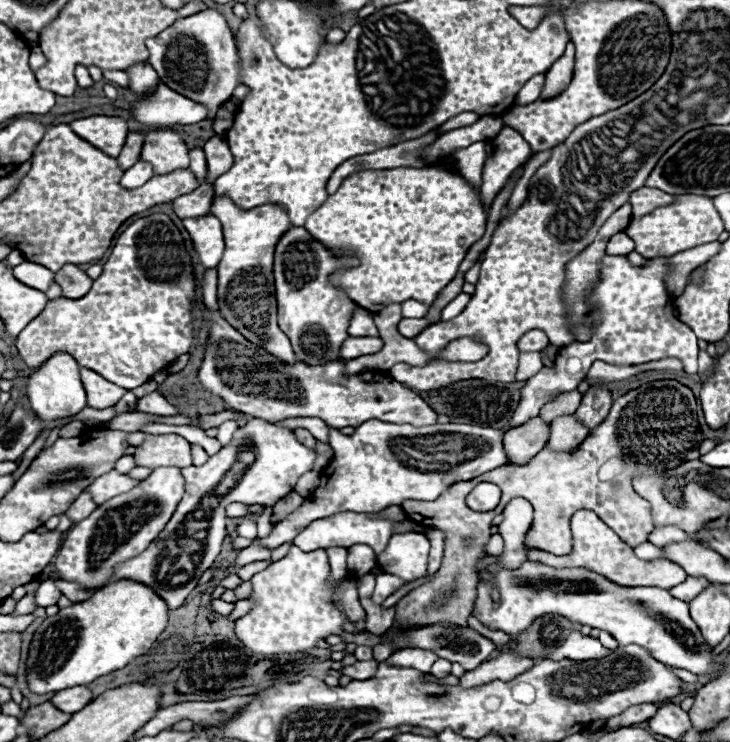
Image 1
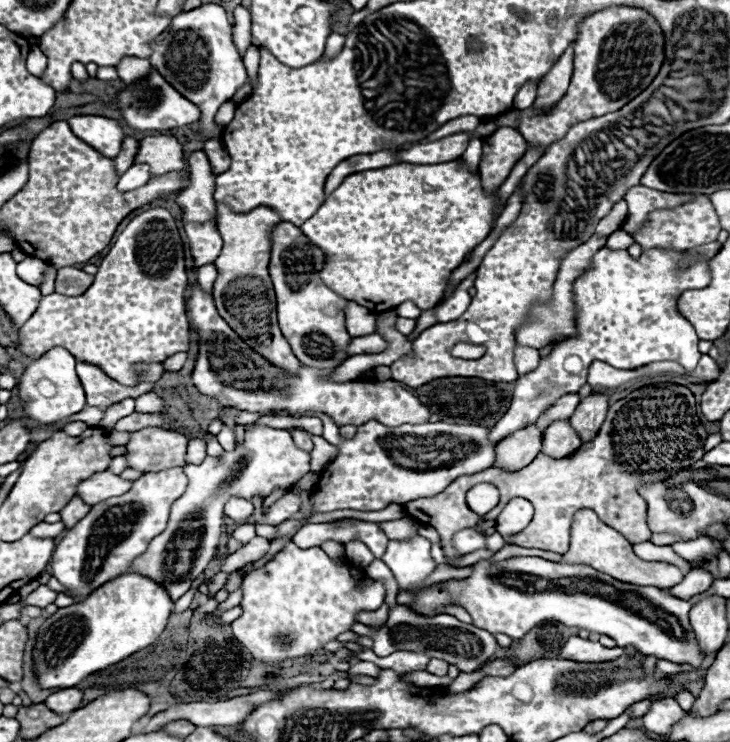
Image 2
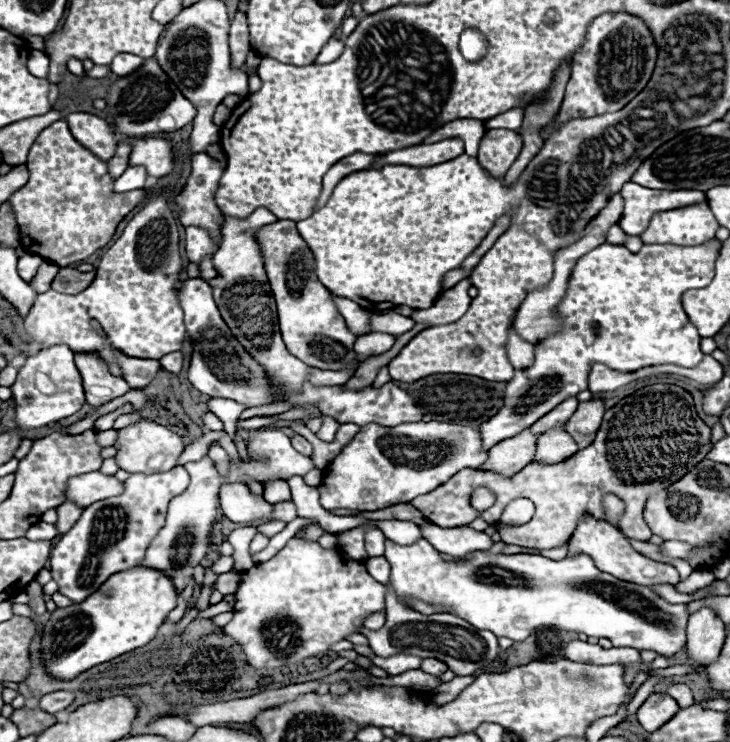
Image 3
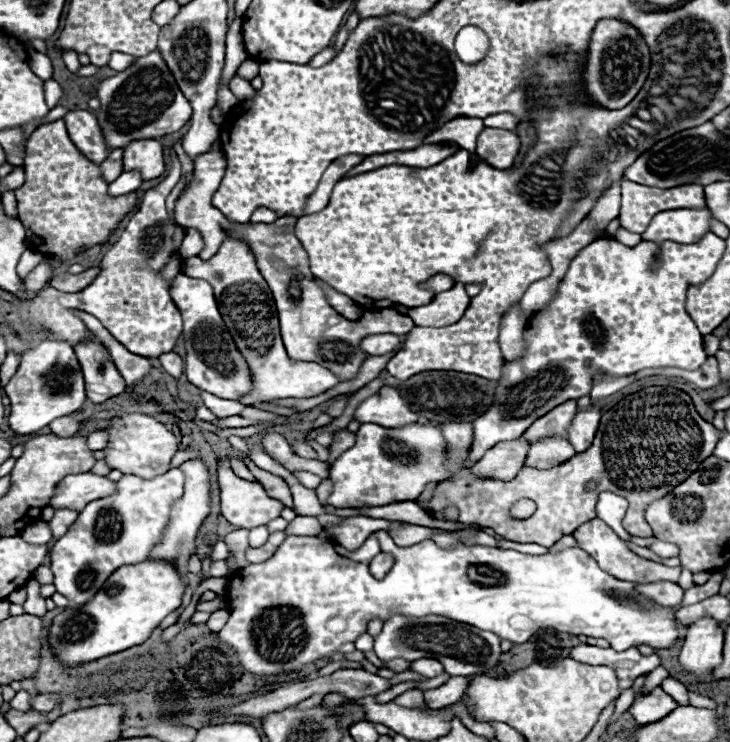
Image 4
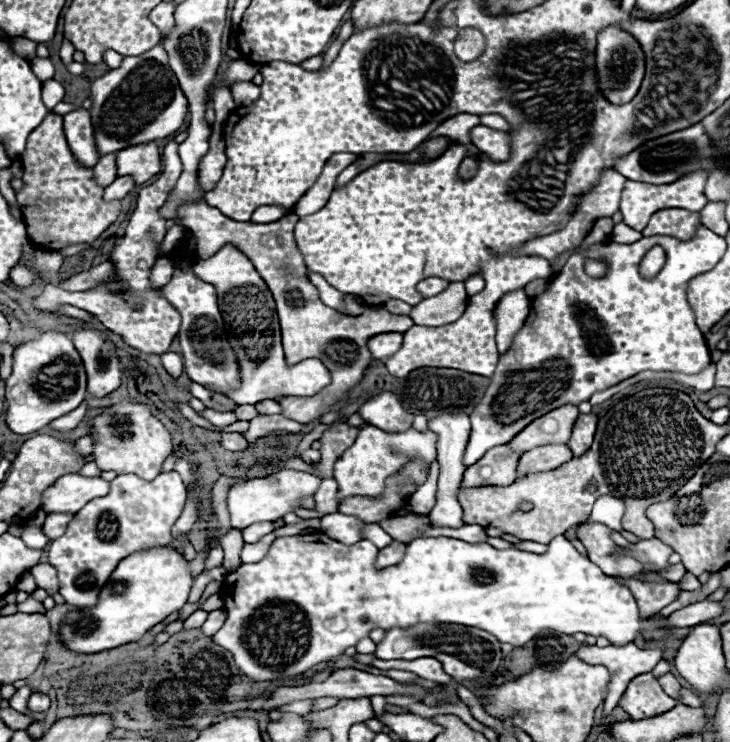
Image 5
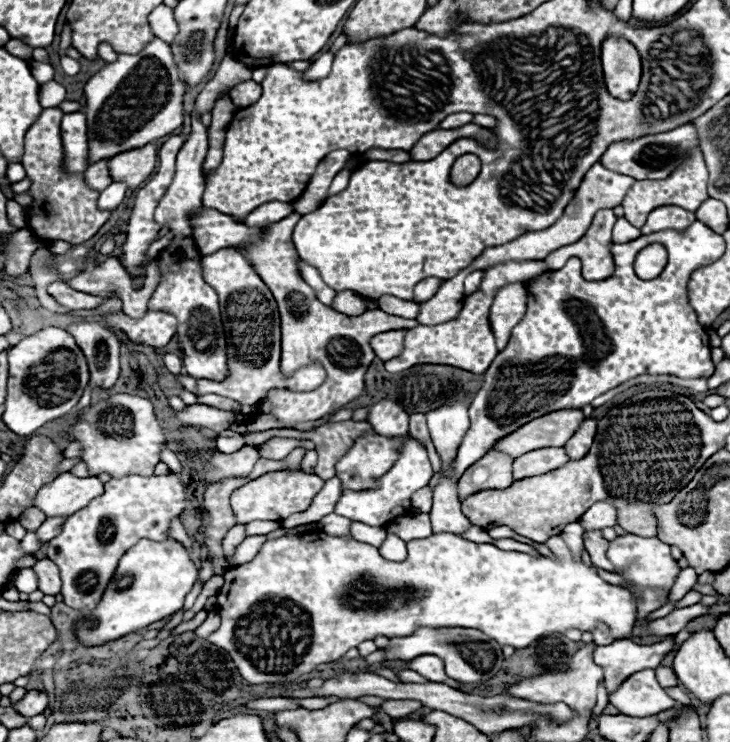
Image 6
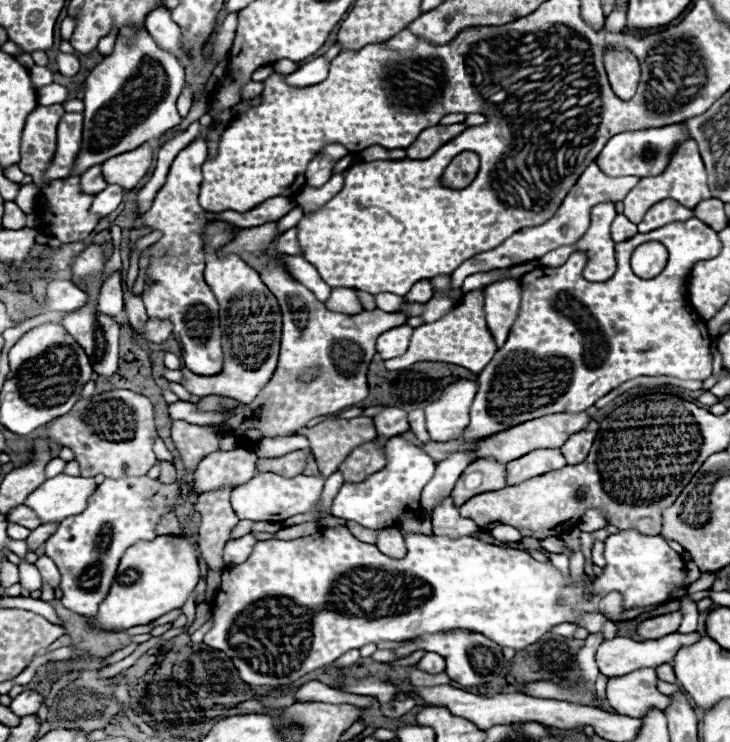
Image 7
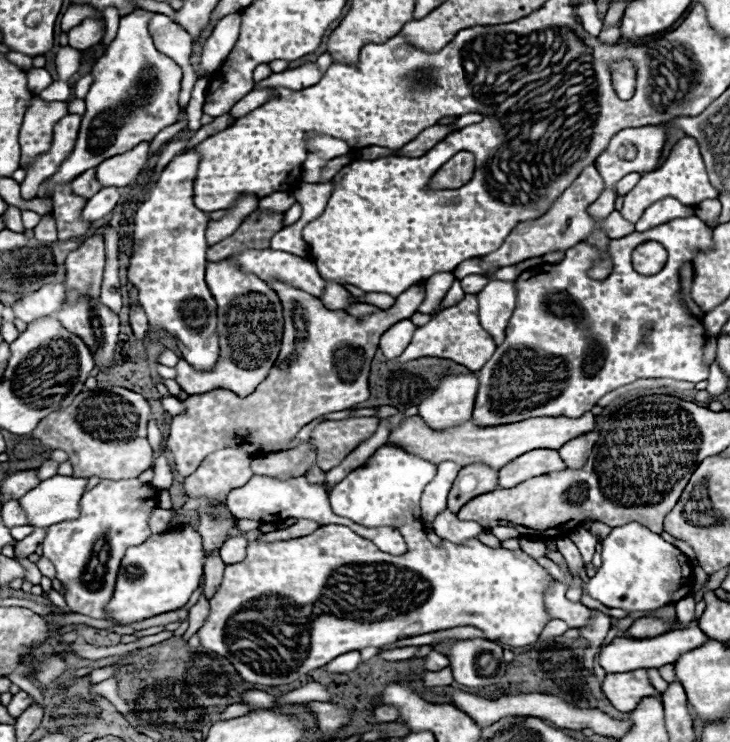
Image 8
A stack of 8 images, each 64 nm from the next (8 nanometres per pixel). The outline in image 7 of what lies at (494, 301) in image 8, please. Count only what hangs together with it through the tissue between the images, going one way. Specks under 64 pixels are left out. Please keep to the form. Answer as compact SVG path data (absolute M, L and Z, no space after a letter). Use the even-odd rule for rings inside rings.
M505 279L484 288L484 318L498 346L506 342L510 324L520 308L520 300L521 286L518 280Z

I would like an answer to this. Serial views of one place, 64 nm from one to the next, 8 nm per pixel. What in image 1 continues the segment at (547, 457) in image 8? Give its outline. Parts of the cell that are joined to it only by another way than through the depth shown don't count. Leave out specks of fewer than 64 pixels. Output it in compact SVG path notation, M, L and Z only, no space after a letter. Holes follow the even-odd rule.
M560 416L558 420L550 422L548 448L556 452L570 452L572 448L580 446L586 436L588 430L574 416Z

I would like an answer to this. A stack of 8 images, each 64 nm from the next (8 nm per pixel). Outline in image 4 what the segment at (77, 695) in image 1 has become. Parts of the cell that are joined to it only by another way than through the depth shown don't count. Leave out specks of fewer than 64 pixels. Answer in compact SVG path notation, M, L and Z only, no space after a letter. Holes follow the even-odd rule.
M38 694L32 700L32 710L36 712L50 712L60 702L58 694Z

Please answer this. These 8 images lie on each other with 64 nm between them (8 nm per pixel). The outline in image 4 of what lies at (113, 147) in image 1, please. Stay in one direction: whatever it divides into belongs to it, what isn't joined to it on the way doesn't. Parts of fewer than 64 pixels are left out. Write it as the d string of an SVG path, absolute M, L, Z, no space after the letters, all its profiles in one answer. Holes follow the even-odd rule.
M72 110L64 116L64 122L70 140L90 162L100 164L102 160L106 160L110 152L106 152L106 144L102 140L94 114L90 114L88 110Z

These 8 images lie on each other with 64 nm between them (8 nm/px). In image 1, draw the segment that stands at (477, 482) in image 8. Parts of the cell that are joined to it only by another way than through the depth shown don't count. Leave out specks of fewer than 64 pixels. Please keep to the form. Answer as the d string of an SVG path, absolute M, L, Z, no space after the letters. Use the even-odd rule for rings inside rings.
M534 418L504 434L502 446L508 456L508 464L528 464L548 440L548 424Z

